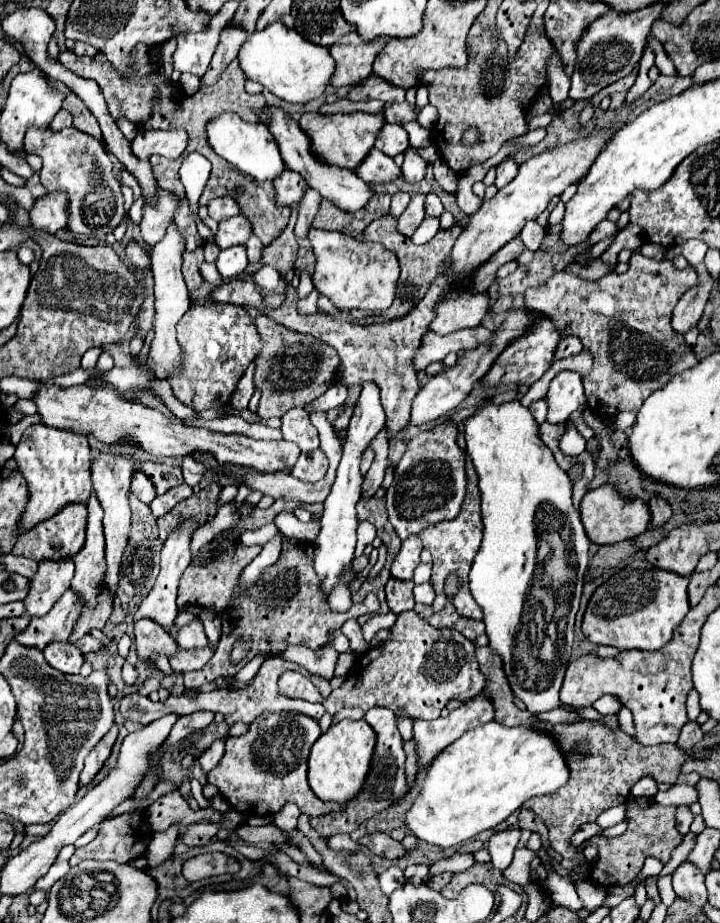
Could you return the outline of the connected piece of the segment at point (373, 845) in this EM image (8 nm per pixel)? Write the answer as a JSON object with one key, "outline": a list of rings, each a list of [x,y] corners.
{"outline":[[[377,832],[377,834],[369,834],[369,836],[363,836],[359,840],[359,844],[363,844],[365,848],[369,848],[375,856],[383,856],[387,860],[395,860],[395,858],[403,858],[407,854],[405,846],[401,842],[393,842],[389,838],[389,834],[383,834],[383,832]]]}

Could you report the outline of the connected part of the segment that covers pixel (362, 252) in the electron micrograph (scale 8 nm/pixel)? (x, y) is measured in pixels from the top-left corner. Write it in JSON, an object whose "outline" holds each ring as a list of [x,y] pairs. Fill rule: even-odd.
{"outline":[[[309,228],[307,238],[315,252],[315,290],[325,294],[337,310],[385,310],[391,306],[399,280],[399,262],[395,254],[377,244],[363,244],[347,234]]]}

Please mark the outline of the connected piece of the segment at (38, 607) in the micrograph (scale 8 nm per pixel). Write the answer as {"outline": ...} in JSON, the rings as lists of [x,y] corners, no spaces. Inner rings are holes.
{"outline":[[[71,558],[65,562],[41,562],[37,574],[31,580],[31,590],[23,600],[27,616],[43,616],[51,610],[51,606],[69,590],[69,582],[73,578],[73,562]]]}

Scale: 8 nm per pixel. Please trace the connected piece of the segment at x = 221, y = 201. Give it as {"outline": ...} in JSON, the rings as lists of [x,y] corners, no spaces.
{"outline":[[[215,198],[215,200],[211,200],[207,204],[207,208],[209,208],[209,216],[213,220],[217,220],[217,222],[239,214],[239,206],[237,206],[237,202],[233,198]]]}

